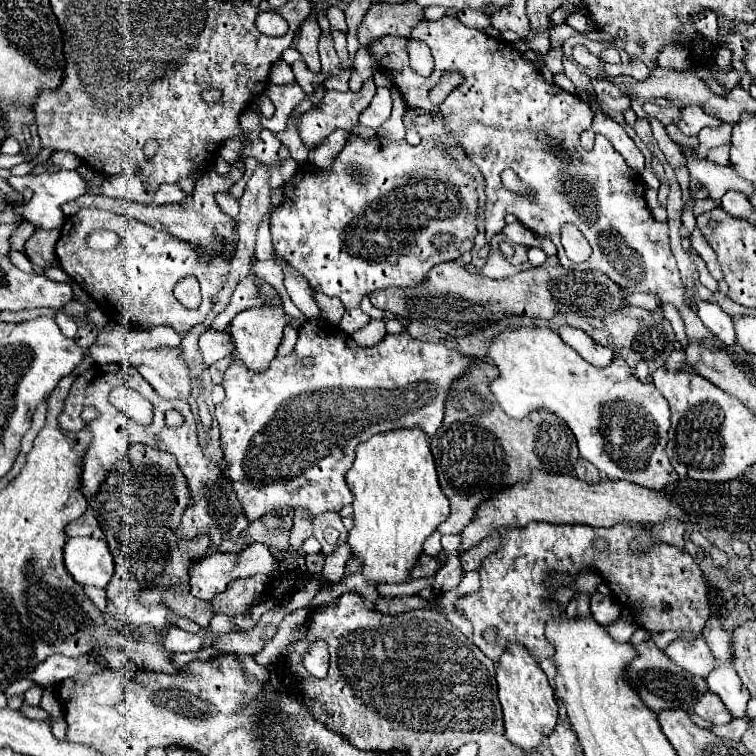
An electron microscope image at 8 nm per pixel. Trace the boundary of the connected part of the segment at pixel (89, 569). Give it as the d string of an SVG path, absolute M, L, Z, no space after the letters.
M70 537L64 547L64 563L68 573L84 587L106 587L116 571L108 543L96 537Z

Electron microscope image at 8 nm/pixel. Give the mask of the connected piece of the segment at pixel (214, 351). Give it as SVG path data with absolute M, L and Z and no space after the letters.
M206 329L200 335L200 353L204 365L212 365L232 353L232 337L228 337L228 331Z

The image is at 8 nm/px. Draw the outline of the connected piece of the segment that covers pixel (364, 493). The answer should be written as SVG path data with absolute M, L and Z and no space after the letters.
M396 429L390 433L378 433L368 441L356 447L356 459L350 471L346 473L346 481L354 491L354 529L348 535L348 543L352 553L362 557L364 561L364 579L378 583L402 583L410 579L410 569L416 565L418 555L422 553L422 545L426 537L430 537L442 521L446 521L450 507L444 497L434 457L430 453L428 437L422 429Z

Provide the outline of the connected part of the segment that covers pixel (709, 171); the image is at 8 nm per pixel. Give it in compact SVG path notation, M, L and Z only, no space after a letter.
M682 149L682 155L686 157L686 167L688 167L690 175L696 177L700 183L704 183L710 199L718 207L721 206L722 195L730 189L742 191L744 195L754 193L754 187L748 181L744 181L742 177L738 177L732 167L728 167L728 165L720 167L708 159L700 159L700 157L696 157L696 149L692 149L692 151Z

